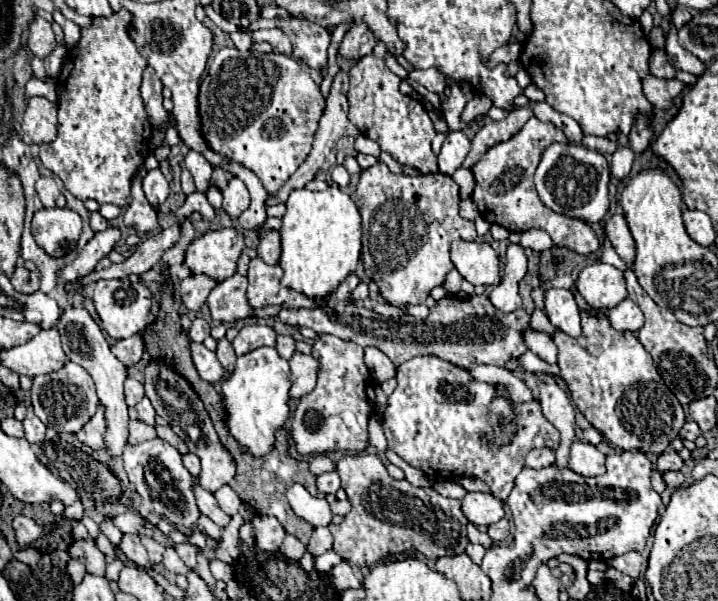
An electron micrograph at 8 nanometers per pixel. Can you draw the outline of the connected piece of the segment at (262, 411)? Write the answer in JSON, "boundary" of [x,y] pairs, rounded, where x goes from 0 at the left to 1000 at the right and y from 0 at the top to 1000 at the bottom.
{"boundary":[[[365,576],[329,599],[326,619],[309,636],[315,709],[320,722],[343,742],[354,759],[365,759],[382,742],[382,719],[396,709],[404,692],[401,649],[404,649],[404,609],[382,579]]]}

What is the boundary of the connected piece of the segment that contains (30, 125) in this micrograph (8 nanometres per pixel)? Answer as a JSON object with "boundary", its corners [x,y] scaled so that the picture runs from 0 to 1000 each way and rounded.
{"boundary":[[[58,160],[42,163],[31,196],[31,233],[36,240],[61,240],[78,230],[78,173]]]}

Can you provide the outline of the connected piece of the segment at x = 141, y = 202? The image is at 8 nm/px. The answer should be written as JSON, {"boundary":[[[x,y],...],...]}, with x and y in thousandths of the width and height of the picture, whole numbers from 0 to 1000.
{"boundary":[[[198,273],[195,283],[184,296],[184,339],[173,353],[173,369],[175,369],[175,376],[189,379],[192,386],[212,386],[220,379],[220,359],[198,319],[198,300],[195,296],[201,290],[203,290],[203,280]]]}

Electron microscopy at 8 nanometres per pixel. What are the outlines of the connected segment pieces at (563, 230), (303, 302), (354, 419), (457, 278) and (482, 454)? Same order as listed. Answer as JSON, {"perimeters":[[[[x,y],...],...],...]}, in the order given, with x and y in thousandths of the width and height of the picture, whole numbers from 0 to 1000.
{"perimeters":[[[[738,196],[721,223],[716,223],[708,236],[696,236],[685,243],[660,276],[660,296],[663,313],[657,319],[657,333],[663,336],[669,356],[682,373],[696,373],[710,386],[730,386],[741,379],[758,383],[772,406],[791,409],[802,416],[805,423],[825,423],[836,413],[830,386],[811,366],[791,363],[786,356],[774,356],[772,349],[763,349],[758,336],[752,336],[752,326],[747,323],[741,293],[752,270],[752,260],[760,243],[769,236],[791,236],[786,220],[774,213],[766,203],[752,203],[749,196]]],[[[354,429],[348,436],[344,463],[347,469],[344,481],[345,502],[354,514],[401,506],[404,512],[415,516],[415,512],[440,512],[440,509],[454,506],[454,499],[432,499],[412,483],[396,479],[390,473],[393,446],[387,439],[373,443],[362,429]]],[[[460,556],[443,559],[443,566],[435,572],[435,592],[443,599],[443,636],[440,646],[418,662],[418,672],[412,676],[407,689],[407,709],[404,709],[404,729],[409,735],[409,745],[418,759],[440,759],[454,752],[504,752],[513,742],[513,699],[518,692],[518,672],[521,672],[521,632],[507,606],[507,579],[487,566],[474,566]]],[[[627,449],[624,459],[621,459],[621,469],[618,469],[618,479],[627,486],[627,489],[635,489],[641,483],[641,469],[643,469],[643,459],[638,456],[638,449]]],[[[604,589],[579,592],[557,606],[552,636],[554,642],[540,662],[532,692],[540,742],[563,769],[588,782],[602,802],[660,792],[677,802],[688,825],[705,832],[721,785],[730,779],[733,755],[744,742],[774,749],[780,739],[780,719],[758,696],[749,666],[735,672],[713,669],[713,676],[719,676],[719,689],[713,689],[713,702],[719,702],[719,729],[713,729],[708,742],[680,735],[680,715],[685,715],[685,689],[680,689],[680,676],[685,662],[691,662],[688,642],[660,632],[649,616],[641,616],[630,602]]]]}

